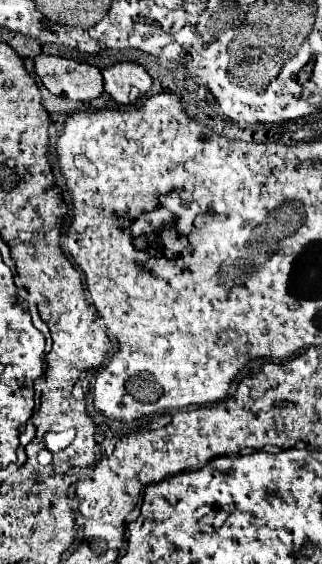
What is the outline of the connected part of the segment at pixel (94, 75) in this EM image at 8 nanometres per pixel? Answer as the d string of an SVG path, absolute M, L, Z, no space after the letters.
M37 55L35 57L35 75L41 79L41 83L55 95L65 95L73 101L91 101L101 97L103 93L103 75L97 67L79 63L75 59L65 59L57 55Z

